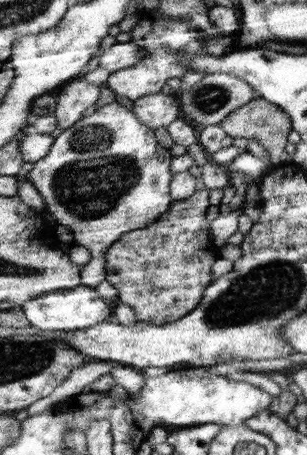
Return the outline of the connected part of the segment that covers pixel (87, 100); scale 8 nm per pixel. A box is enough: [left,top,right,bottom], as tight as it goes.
[54,76,100,136]

